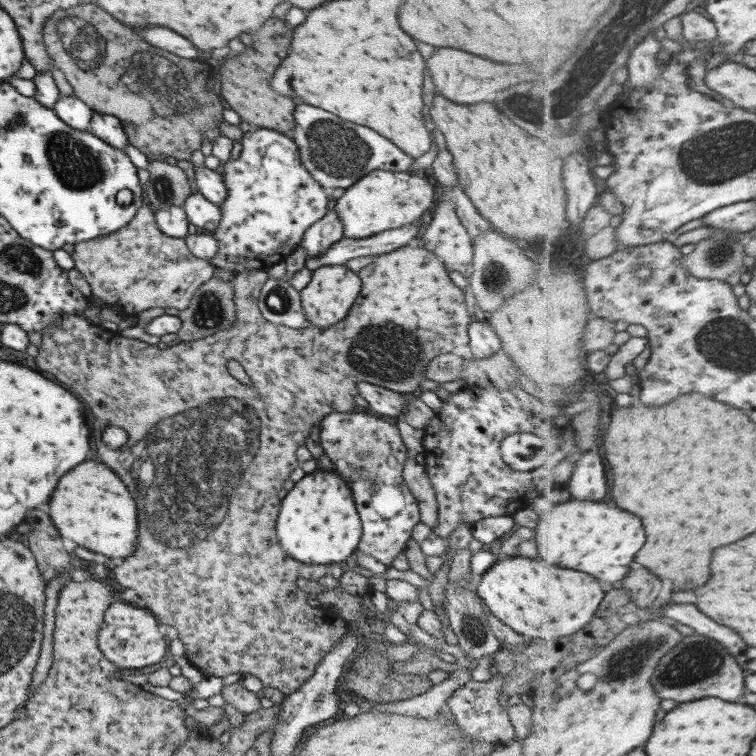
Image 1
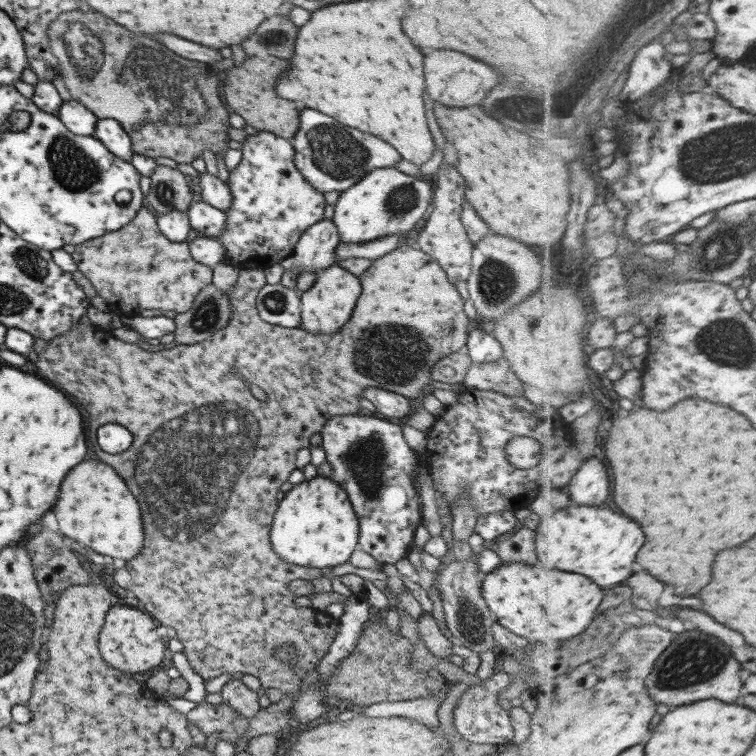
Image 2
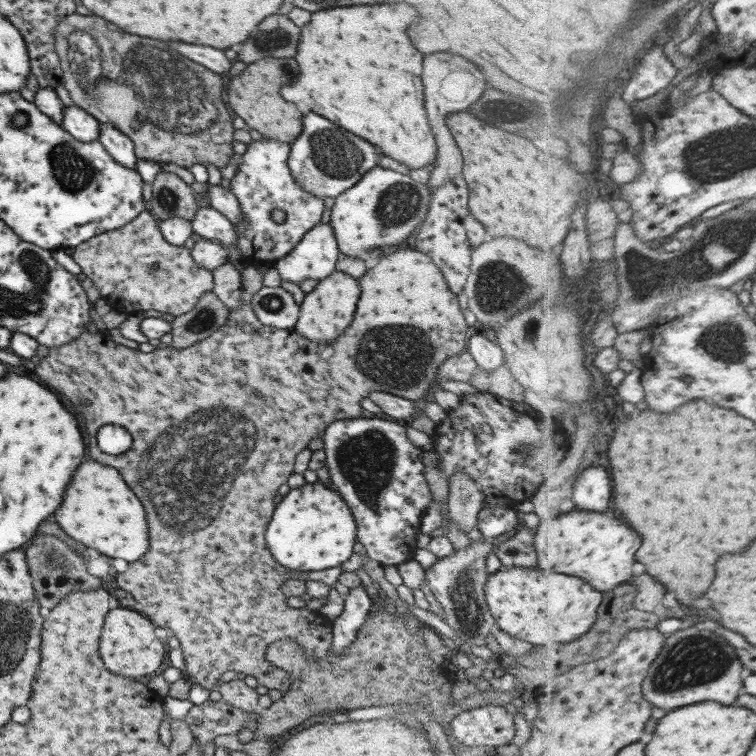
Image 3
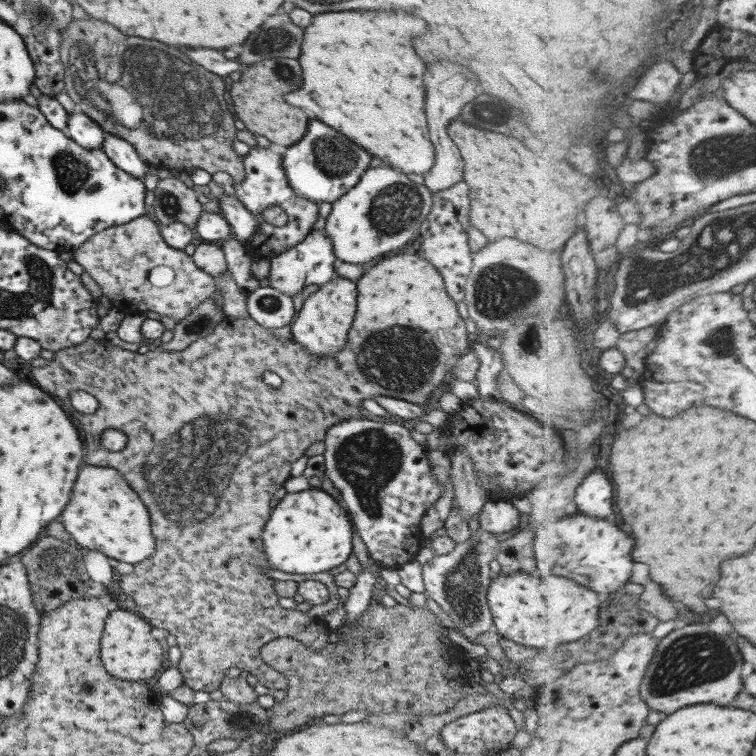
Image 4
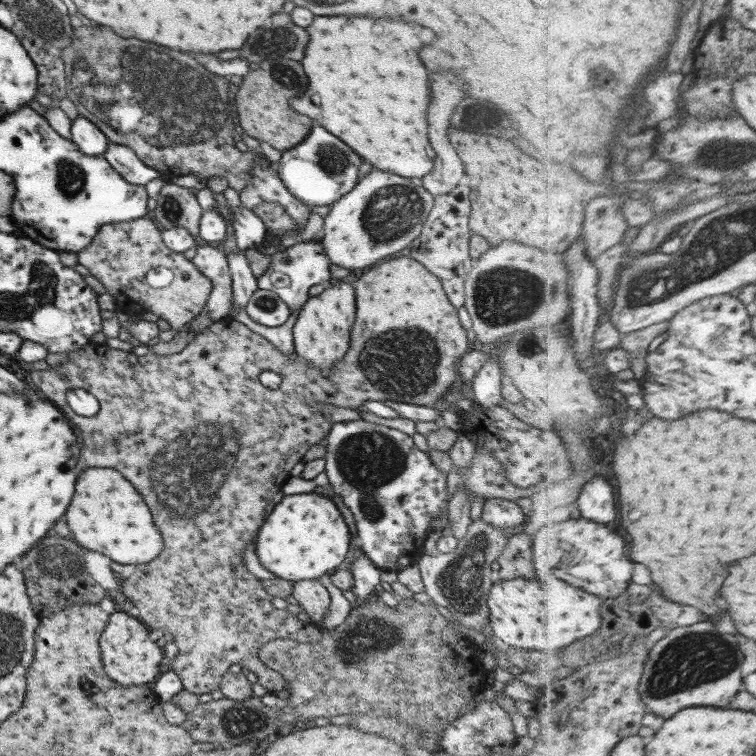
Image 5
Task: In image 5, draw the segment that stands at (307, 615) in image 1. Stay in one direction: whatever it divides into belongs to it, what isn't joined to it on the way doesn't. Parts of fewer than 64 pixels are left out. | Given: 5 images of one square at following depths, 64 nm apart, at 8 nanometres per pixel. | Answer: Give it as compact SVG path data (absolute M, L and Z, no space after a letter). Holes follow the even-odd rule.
M400 256L397 258L387 259L381 264L371 267L370 270L363 273L360 277L352 279L352 286L355 286L355 322L350 328L349 346L344 355L334 364L331 365L326 372L320 371L318 368L311 367L295 352L291 354L283 354L278 348L275 348L266 338L260 336L251 329L248 329L242 322L237 322L229 316L220 318L218 321L212 322L208 328L201 330L197 336L191 339L191 342L175 354L157 355L150 350L142 356L136 356L132 352L121 349L113 349L107 347L105 343L89 343L83 345L77 350L69 351L66 354L66 360L49 367L47 370L31 370L31 382L43 394L48 401L51 401L57 408L65 414L67 422L70 422L77 428L77 432L81 434L81 444L79 444L79 457L75 470L81 472L83 468L115 468L117 472L123 474L123 478L127 478L127 482L133 484L133 488L143 496L151 516L153 516L153 524L157 526L161 540L163 540L163 548L161 554L157 558L153 558L147 564L135 566L134 573L127 578L120 578L119 587L122 590L123 598L127 598L127 602L131 602L131 609L127 610L127 614L139 619L145 626L150 629L160 629L173 637L174 644L178 647L178 655L170 661L171 670L177 674L181 681L182 688L197 696L198 694L209 694L213 690L218 689L220 678L226 673L227 668L231 664L238 664L240 667L247 668L249 672L253 672L257 677L257 681L268 692L276 692L286 688L286 680L268 666L265 666L258 657L258 650L262 644L273 639L293 639L300 643L321 642L324 639L325 629L317 626L309 621L300 622L295 616L285 609L277 609L271 603L272 597L263 589L261 582L255 576L249 574L241 562L243 550L247 548L255 549L256 534L259 527L263 524L265 506L271 501L272 496L279 492L286 479L290 476L289 471L302 460L304 453L310 449L313 444L318 444L329 433L332 424L323 417L319 411L317 404L332 404L337 408L350 408L356 410L358 406L363 405L366 400L394 400L395 402L404 402L417 406L427 406L444 408L442 400L447 396L455 395L457 386L462 382L456 374L456 364L458 360L469 349L470 345L465 337L465 332L457 319L456 308L445 298L445 293L441 290L439 280L427 272L419 261L414 258L405 258ZM261 372L275 372L281 378L281 383L277 389L269 389L262 386L257 379ZM74 388L82 388L90 392L98 400L98 411L93 416L79 416L75 414L66 403L65 393Z

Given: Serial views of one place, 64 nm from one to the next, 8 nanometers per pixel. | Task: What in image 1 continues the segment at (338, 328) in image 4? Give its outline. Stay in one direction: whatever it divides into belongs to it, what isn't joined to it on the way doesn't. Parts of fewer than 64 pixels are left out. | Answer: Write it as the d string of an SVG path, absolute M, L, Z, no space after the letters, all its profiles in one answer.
M323 265L310 273L309 282L298 292L299 301L310 325L324 329L334 325L347 314L351 302L361 290L359 288L360 278L345 265Z

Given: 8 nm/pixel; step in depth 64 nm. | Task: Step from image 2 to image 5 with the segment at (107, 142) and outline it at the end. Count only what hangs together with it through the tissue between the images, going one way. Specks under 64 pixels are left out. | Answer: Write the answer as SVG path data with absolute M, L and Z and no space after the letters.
M108 140L105 152L102 155L112 166L112 169L131 184L144 186L150 180L161 176L156 170L151 170L145 166L128 146Z

